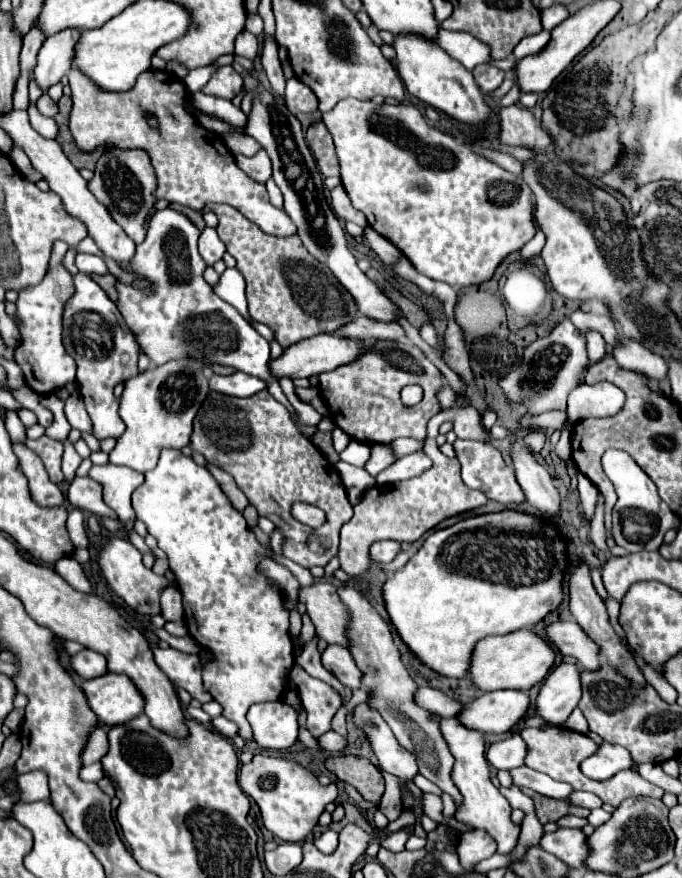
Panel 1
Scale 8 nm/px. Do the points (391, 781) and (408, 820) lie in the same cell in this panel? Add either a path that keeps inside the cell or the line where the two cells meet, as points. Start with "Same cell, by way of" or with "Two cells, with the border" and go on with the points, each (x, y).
Two cells, with the border (390, 821), (397, 820), (401, 816), (401, 812), (406, 808)

